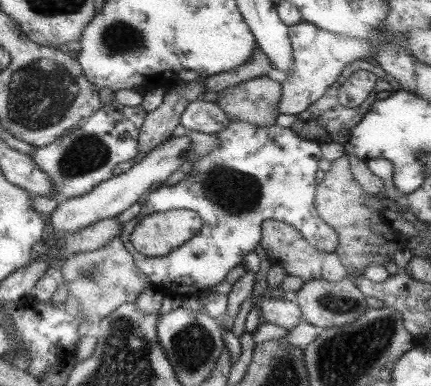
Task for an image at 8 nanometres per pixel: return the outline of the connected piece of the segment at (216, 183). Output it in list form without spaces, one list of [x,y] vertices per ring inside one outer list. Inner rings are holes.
[[[231,121],[223,130],[215,134],[218,146],[209,154],[196,158],[191,170],[173,186],[164,184],[152,187],[147,198],[140,205],[138,217],[121,224],[119,236],[125,250],[129,252],[135,266],[147,277],[151,286],[160,287],[167,295],[177,295],[182,298],[199,292],[206,292],[225,278],[228,270],[243,262],[243,256],[251,253],[260,242],[260,226],[266,219],[286,223],[295,230],[311,246],[319,252],[335,251],[337,246],[336,232],[323,222],[314,207],[315,172],[317,162],[321,157],[319,146],[315,141],[298,137],[290,128],[272,125],[255,127],[249,123]],[[173,209],[195,211],[202,220],[200,231],[187,239],[181,246],[175,247],[166,256],[147,258],[135,251],[130,241],[131,231],[138,218],[165,212]]]

